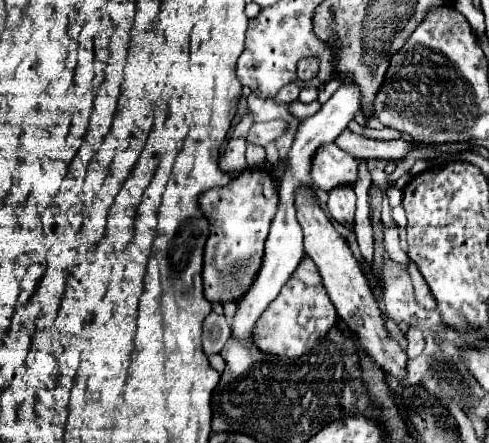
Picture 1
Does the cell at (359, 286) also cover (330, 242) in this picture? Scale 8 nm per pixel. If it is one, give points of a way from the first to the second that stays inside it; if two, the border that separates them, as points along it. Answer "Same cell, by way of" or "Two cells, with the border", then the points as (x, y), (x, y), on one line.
Same cell, by way of (344, 265)

